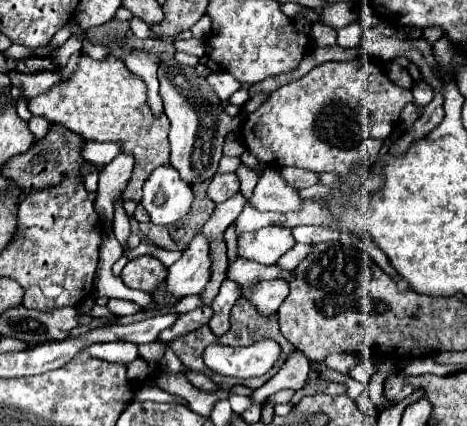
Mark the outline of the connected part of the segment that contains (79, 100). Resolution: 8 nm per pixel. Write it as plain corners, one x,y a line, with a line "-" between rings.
81,54
77,70
67,80
57,82
45,94
29,98
29,110
31,114
45,116
51,122
71,128
85,140
121,142
123,152
131,152
135,156
135,170
123,192
123,198
139,202
143,180
147,180
153,168
169,162
169,118
165,114
159,118
151,114
143,80
129,72
127,66
115,56
93,60
91,56

